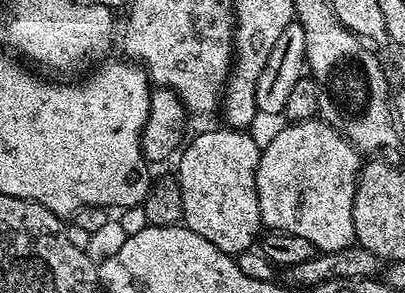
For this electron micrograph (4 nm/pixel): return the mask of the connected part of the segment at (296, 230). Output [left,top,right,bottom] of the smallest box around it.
[256,119,360,253]

